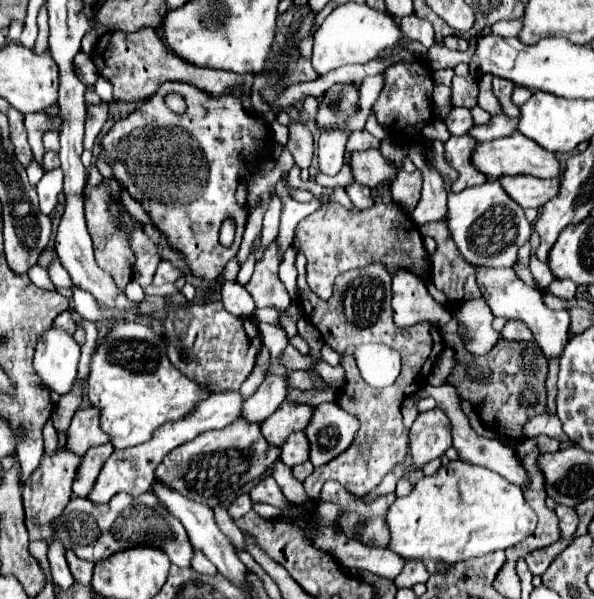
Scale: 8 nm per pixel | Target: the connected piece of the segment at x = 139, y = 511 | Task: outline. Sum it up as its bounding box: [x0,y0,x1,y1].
[53,493,193,567]

